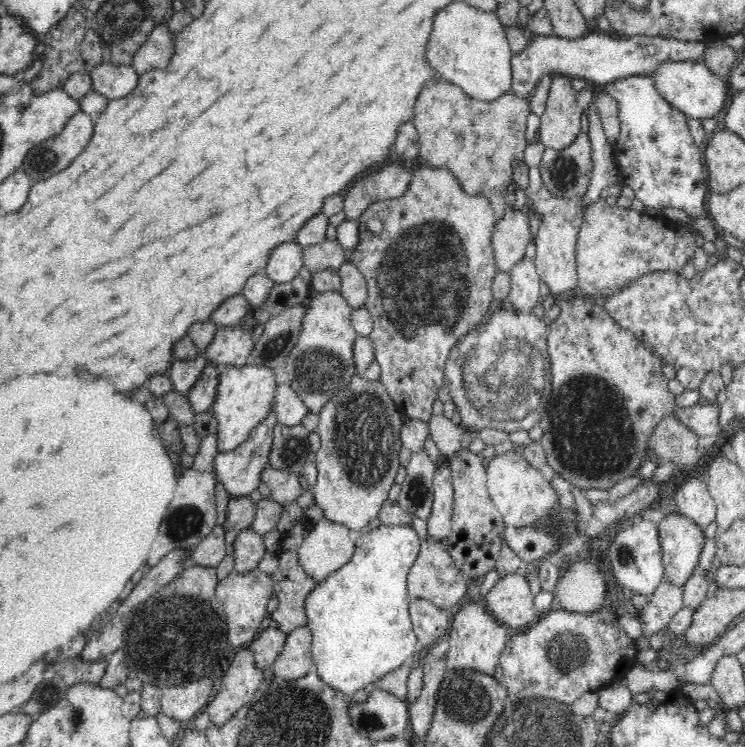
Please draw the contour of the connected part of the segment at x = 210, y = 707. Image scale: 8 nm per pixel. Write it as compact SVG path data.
M252 651L238 652L222 678L216 696L204 708L211 722L216 727L226 724L236 711L254 700L263 681L263 671L256 668Z

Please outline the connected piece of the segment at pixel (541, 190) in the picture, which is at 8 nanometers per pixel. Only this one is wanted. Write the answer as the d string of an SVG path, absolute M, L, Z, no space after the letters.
M538 166L528 168L529 184L525 190L528 199L536 205L540 215L538 234L535 238L537 255L535 256L536 270L541 282L548 286L553 298L562 296L563 292L578 290L578 273L576 260L577 236L583 220L582 198L560 198L553 196L541 180Z

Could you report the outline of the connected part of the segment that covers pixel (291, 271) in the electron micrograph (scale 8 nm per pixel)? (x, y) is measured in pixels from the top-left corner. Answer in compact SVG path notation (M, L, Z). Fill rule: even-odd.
M295 240L274 247L263 273L278 284L290 282L300 276L298 273L305 266L302 248Z

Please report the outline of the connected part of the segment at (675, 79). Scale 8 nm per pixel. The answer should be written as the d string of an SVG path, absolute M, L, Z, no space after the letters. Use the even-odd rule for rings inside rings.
M666 61L656 68L656 72L650 77L656 83L658 93L685 116L694 119L717 119L728 100L727 79L715 76L701 61L694 62L672 62Z

